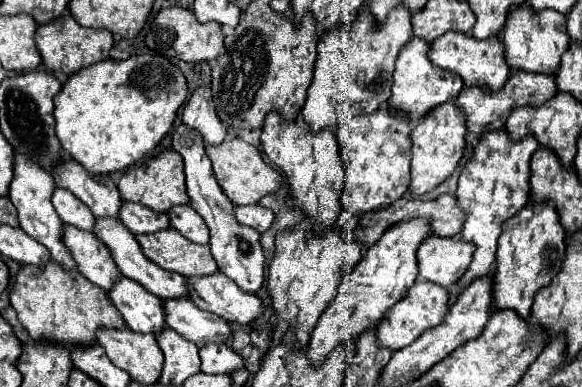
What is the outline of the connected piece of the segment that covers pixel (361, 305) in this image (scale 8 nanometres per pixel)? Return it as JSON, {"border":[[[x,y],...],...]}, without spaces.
{"border":[[[406,220],[404,224],[396,224],[396,228],[388,228],[388,232],[384,232],[384,236],[368,248],[352,272],[342,278],[336,296],[320,316],[310,336],[308,358],[314,366],[318,366],[320,360],[324,360],[340,342],[356,340],[368,326],[378,324],[392,304],[406,294],[418,278],[416,248],[428,234],[428,220]]]}

